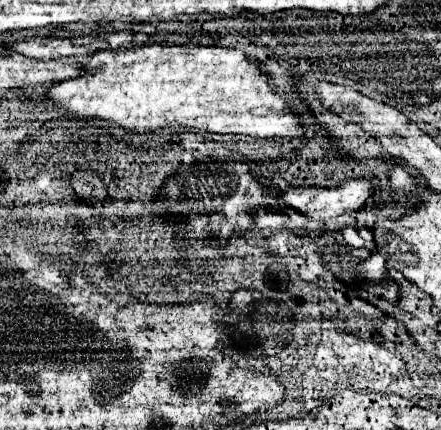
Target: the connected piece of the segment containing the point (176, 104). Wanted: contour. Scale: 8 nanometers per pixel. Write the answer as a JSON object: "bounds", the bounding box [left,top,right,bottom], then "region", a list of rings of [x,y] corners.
{"bounds":[47,44,305,138],"region":[[[149,44],[135,50],[99,50],[77,78],[53,84],[47,100],[83,118],[99,118],[131,132],[153,132],[181,124],[255,138],[295,138],[305,134],[285,96],[273,90],[257,62],[241,50],[219,46]]]}

